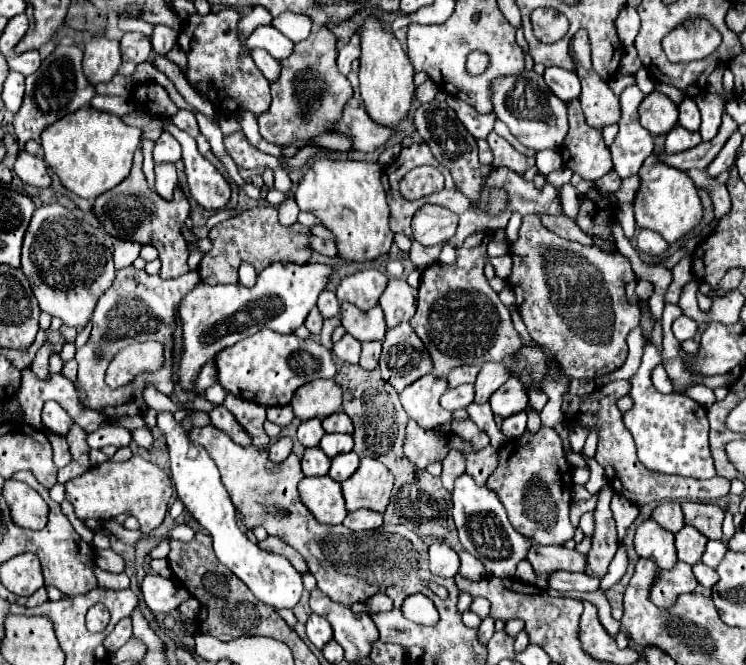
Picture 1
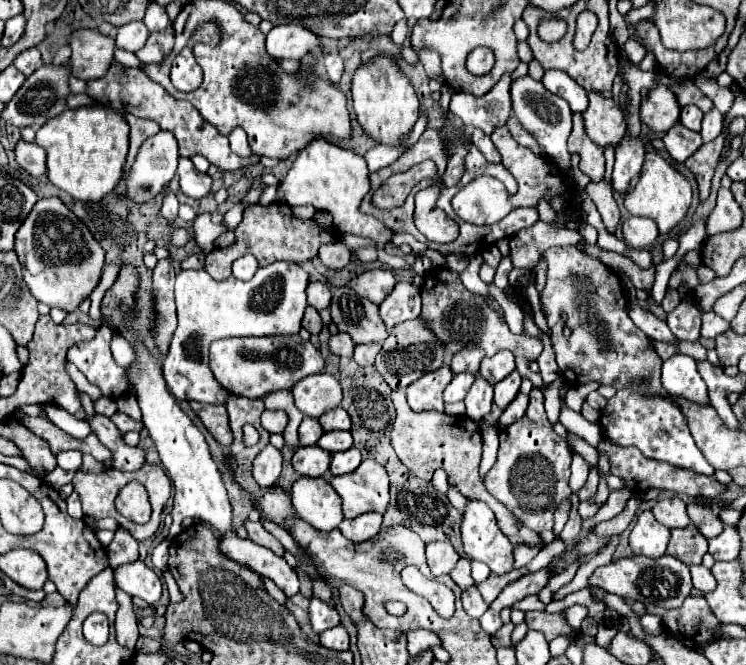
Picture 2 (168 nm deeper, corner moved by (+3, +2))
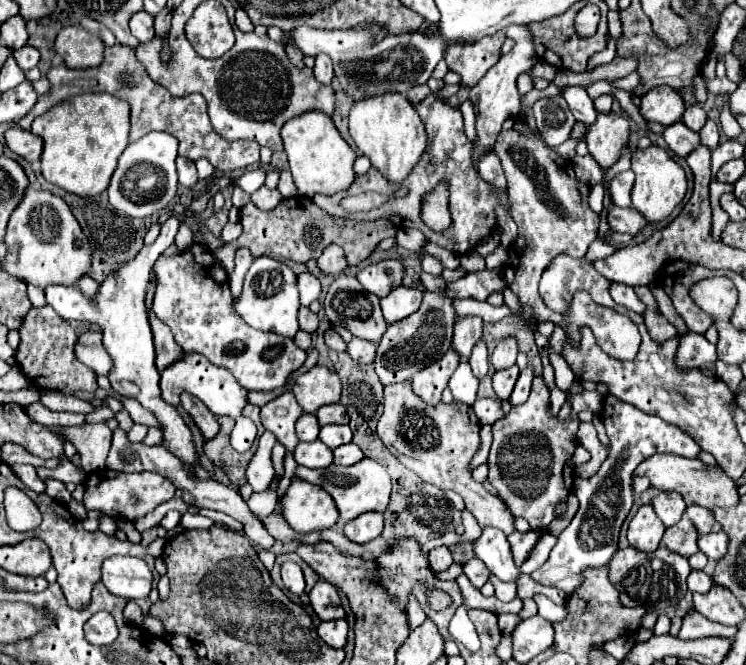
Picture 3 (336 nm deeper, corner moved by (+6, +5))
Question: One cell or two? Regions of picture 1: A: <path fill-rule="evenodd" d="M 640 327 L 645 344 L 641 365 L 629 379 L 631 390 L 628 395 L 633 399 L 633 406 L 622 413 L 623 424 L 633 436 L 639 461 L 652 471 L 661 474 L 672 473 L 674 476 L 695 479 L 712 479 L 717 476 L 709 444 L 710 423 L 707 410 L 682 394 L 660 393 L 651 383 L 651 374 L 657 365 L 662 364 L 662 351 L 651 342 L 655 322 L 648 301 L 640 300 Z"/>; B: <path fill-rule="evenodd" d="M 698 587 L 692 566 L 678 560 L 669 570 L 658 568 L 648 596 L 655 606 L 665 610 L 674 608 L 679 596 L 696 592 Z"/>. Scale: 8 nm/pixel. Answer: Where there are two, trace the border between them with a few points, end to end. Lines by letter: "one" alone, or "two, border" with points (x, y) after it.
A: one
B: one

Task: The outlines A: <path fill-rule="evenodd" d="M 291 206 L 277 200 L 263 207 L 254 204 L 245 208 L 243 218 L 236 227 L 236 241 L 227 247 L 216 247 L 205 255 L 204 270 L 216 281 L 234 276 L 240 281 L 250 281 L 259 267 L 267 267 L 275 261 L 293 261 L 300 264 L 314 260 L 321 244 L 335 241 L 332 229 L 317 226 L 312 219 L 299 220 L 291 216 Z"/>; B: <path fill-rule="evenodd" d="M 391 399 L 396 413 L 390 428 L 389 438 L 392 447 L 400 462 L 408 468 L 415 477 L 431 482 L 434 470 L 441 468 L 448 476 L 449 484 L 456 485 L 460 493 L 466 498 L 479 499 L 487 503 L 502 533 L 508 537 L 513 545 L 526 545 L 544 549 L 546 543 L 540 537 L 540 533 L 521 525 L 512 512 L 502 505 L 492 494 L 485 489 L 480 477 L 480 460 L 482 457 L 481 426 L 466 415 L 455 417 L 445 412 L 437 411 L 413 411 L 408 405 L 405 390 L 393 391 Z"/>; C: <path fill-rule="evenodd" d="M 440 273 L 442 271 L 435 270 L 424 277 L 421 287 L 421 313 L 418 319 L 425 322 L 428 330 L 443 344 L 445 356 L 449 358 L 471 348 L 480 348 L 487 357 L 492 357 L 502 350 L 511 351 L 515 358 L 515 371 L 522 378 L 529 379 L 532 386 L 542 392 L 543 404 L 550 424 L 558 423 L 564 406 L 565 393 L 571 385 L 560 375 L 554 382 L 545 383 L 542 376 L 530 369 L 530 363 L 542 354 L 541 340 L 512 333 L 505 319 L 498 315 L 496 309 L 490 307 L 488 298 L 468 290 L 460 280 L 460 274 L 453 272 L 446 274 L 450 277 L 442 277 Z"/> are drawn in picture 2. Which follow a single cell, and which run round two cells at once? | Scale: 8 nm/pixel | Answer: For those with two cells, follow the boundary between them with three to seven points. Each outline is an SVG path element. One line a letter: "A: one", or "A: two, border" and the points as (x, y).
A: two, border (259, 266), (257, 260), (250, 253), (244, 253), (231, 264), (232, 275)
B: one
C: one

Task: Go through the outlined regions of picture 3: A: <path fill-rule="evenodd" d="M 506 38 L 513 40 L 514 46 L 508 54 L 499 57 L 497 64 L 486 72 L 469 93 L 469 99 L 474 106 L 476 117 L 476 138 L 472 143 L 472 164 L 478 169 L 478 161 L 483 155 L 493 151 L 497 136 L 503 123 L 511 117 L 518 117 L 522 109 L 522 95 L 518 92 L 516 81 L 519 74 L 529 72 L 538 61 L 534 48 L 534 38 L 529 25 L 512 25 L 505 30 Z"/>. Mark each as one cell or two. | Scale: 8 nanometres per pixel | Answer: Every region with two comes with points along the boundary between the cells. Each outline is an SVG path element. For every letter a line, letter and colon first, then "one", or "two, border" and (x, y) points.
A: one

